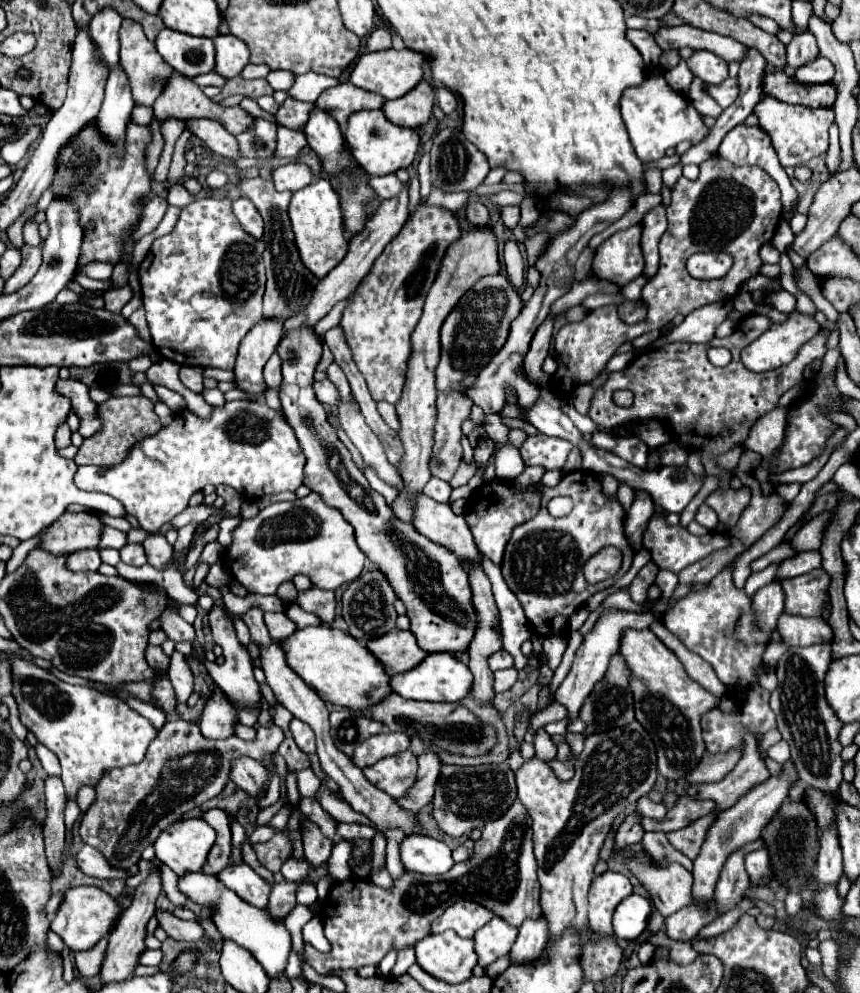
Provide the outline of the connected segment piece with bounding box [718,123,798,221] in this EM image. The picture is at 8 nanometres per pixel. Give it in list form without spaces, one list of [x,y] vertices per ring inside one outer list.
[[[742,123],[742,125],[736,125],[736,127],[734,127],[732,131],[728,131],[726,137],[722,139],[720,149],[718,149],[718,155],[724,157],[724,159],[728,159],[728,161],[732,161],[732,163],[736,163],[736,165],[758,165],[758,167],[762,167],[762,169],[778,183],[778,187],[780,187],[780,191],[782,191],[782,207],[784,207],[782,217],[784,217],[786,221],[792,219],[792,215],[796,213],[798,193],[796,193],[796,189],[792,187],[792,183],[790,183],[790,179],[788,179],[784,167],[780,165],[778,155],[776,155],[774,147],[772,147],[772,141],[770,141],[770,137],[768,137],[768,133],[766,133],[764,129],[760,129],[758,125],[752,125],[752,127],[744,125],[744,123]]]

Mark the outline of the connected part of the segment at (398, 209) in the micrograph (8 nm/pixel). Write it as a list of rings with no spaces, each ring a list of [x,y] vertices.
[[[404,183],[404,189],[390,199],[380,201],[376,215],[368,221],[368,227],[364,227],[364,235],[354,235],[350,239],[350,247],[346,257],[342,259],[340,265],[336,265],[322,281],[318,281],[318,285],[314,287],[314,293],[310,297],[310,303],[306,305],[304,311],[298,311],[296,315],[292,315],[286,323],[284,323],[284,331],[290,331],[292,327],[300,327],[300,325],[316,325],[338,301],[346,299],[356,285],[360,283],[360,279],[364,279],[364,275],[370,271],[372,263],[376,261],[376,257],[384,251],[384,247],[398,235],[398,231],[402,229],[402,225],[408,219],[408,183]]]

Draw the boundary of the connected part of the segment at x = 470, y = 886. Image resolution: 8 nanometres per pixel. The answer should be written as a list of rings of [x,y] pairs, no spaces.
[[[516,801],[500,819],[488,821],[482,837],[474,845],[472,857],[462,863],[454,863],[454,867],[444,875],[404,873],[394,881],[392,891],[384,891],[368,879],[358,877],[336,883],[322,901],[320,913],[324,935],[332,943],[332,951],[324,955],[314,947],[304,945],[306,959],[320,975],[338,971],[340,967],[360,969],[364,965],[376,965],[390,947],[400,949],[426,937],[432,921],[462,897],[472,897],[472,901],[480,903],[516,929],[526,919],[542,917],[538,903],[540,885],[536,883],[536,859],[532,855],[532,819],[520,801]]]

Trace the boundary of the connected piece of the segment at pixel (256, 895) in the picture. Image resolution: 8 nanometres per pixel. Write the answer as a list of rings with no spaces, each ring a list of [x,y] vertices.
[[[246,863],[242,865],[228,865],[218,879],[232,891],[236,891],[244,901],[248,901],[254,907],[266,909],[270,895],[270,885],[258,877]]]

